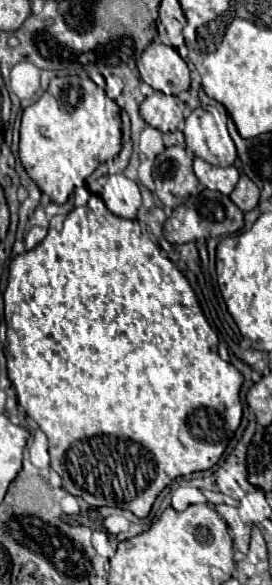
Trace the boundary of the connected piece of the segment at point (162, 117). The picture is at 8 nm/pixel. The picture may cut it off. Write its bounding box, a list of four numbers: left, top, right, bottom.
[140,91,184,133]

